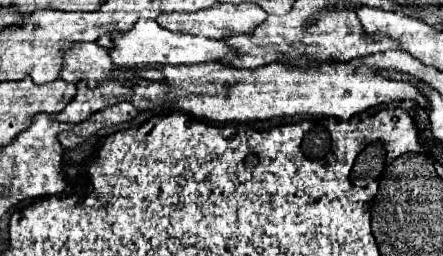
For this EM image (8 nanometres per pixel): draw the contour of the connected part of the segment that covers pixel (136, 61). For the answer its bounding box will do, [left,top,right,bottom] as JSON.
[109,19,225,67]

